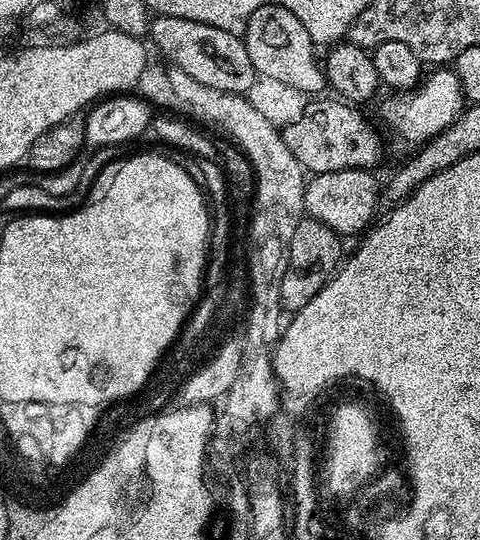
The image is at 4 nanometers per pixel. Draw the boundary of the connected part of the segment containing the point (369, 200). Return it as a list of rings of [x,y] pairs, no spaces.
[[[343,169],[335,173],[313,175],[305,184],[306,216],[315,221],[323,221],[323,225],[342,237],[360,236],[374,222],[373,214],[379,208],[379,183],[377,187],[377,179],[373,174],[369,169]]]

